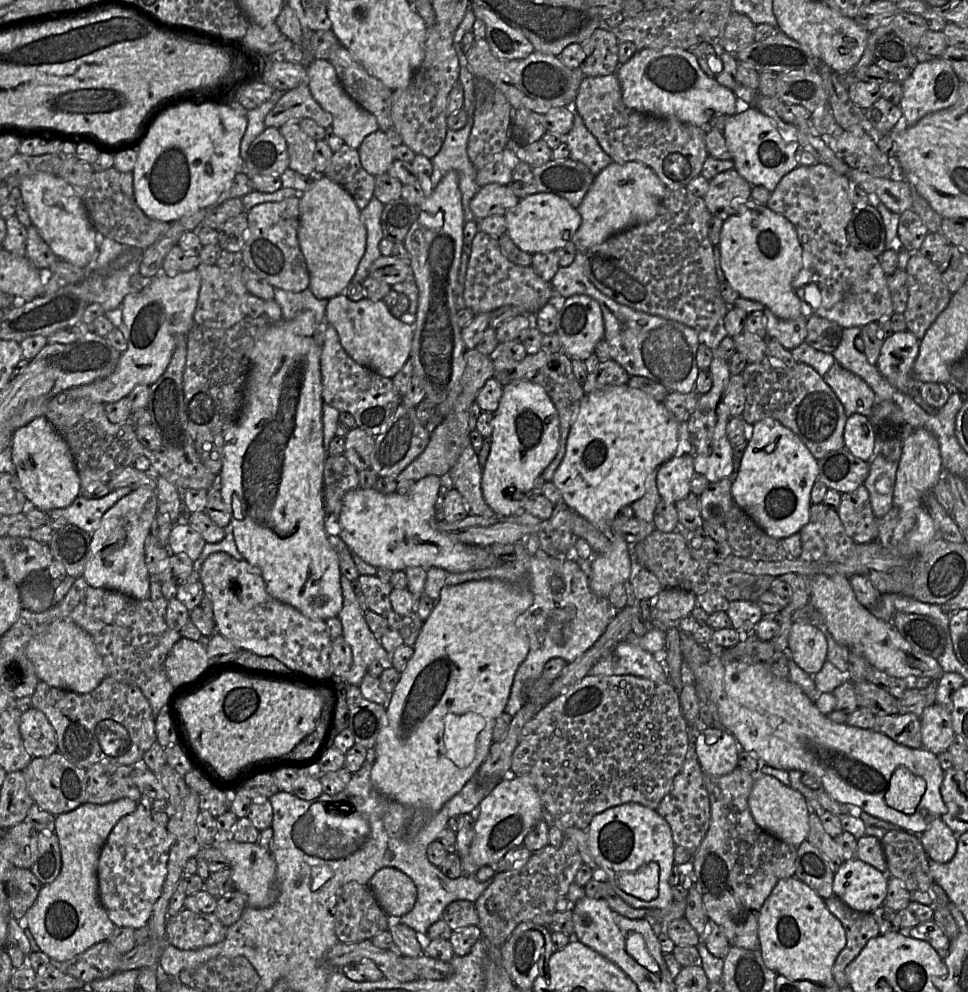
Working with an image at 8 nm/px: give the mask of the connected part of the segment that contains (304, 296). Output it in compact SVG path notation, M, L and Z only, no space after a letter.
M274 288L274 300L279 304L283 320L292 320L300 312L310 310L314 313L317 323L324 325L325 311L328 300L317 298L309 288L299 291L286 291Z

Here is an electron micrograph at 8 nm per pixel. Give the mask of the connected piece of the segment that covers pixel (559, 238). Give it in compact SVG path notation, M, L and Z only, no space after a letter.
M550 193L532 194L505 213L507 233L515 245L529 254L557 252L571 242L582 218L565 198Z

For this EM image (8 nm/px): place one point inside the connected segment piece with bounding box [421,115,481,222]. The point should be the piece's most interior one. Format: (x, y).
(453, 155)

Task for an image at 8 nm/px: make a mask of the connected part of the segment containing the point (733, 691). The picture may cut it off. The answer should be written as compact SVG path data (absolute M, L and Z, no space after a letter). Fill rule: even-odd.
M712 655L705 664L690 669L695 686L702 688L716 706L722 727L736 738L740 749L763 760L766 765L813 774L820 779L824 792L834 800L858 806L863 812L916 835L921 835L934 819L947 812L940 792L945 771L937 755L924 747L909 748L871 729L833 722L818 710L799 686L790 679L777 677L763 663L726 662L719 655Z

